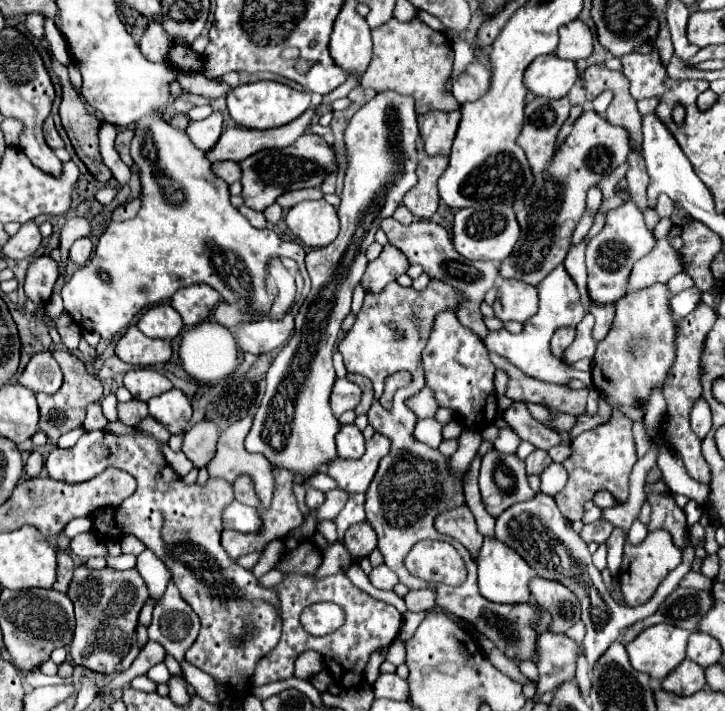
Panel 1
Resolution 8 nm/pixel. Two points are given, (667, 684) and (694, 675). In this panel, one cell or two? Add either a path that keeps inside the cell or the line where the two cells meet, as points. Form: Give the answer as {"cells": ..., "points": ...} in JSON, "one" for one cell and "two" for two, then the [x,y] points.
{"cells":"one","points":[[674,679]]}

